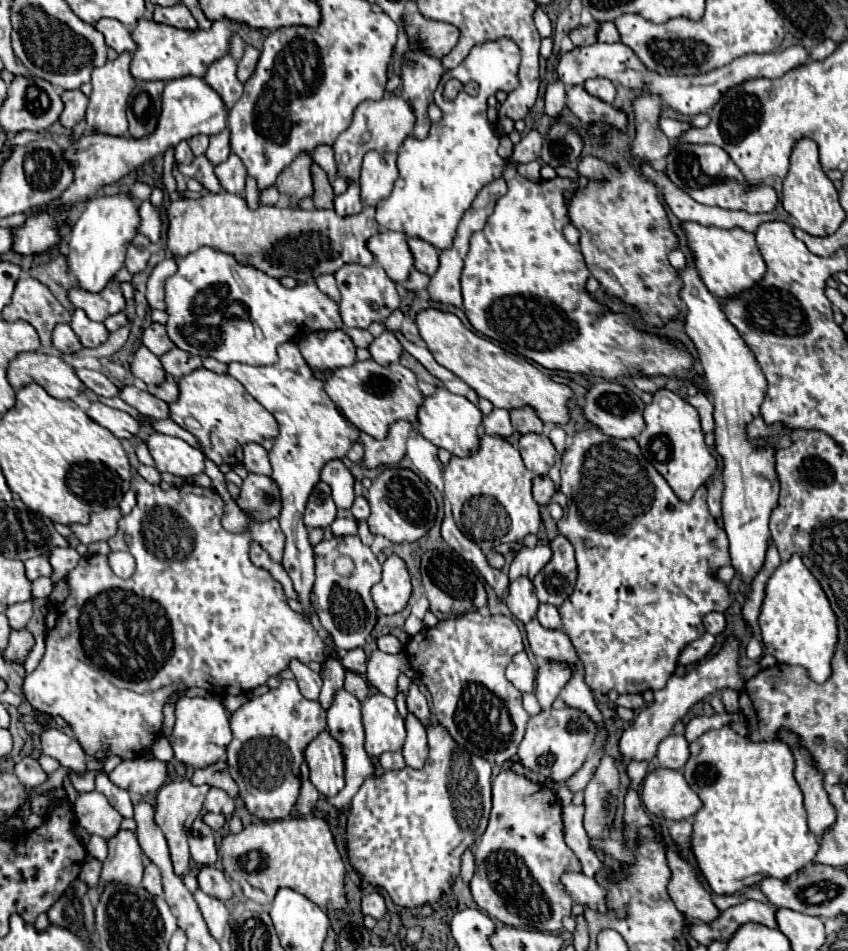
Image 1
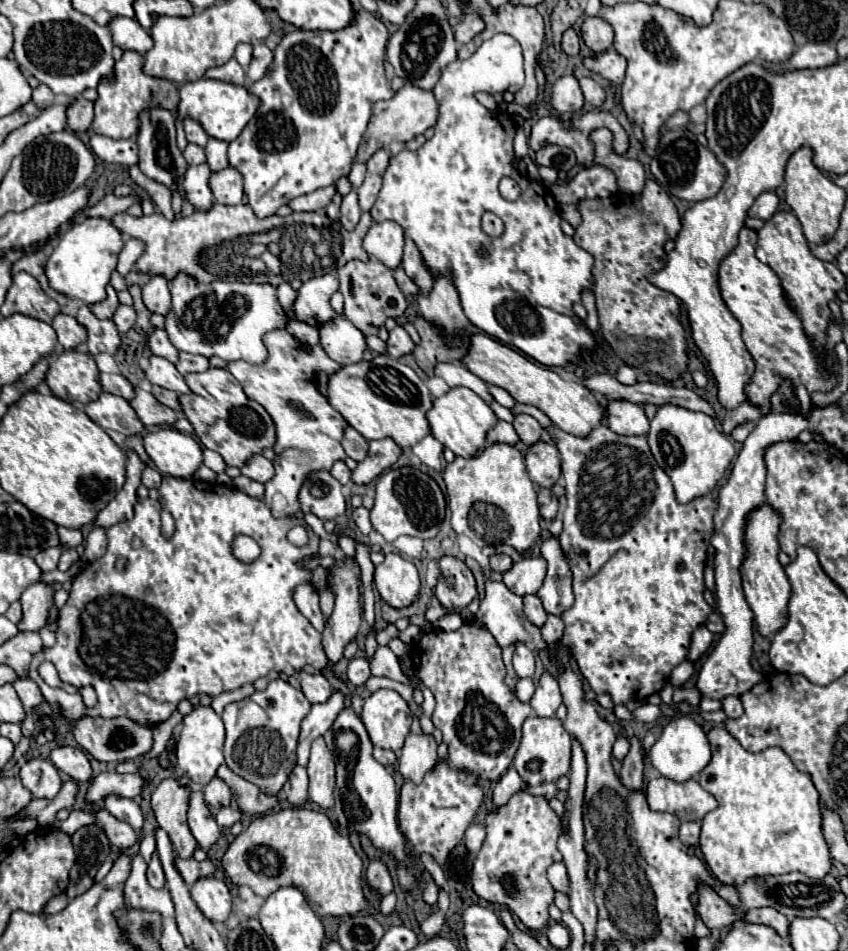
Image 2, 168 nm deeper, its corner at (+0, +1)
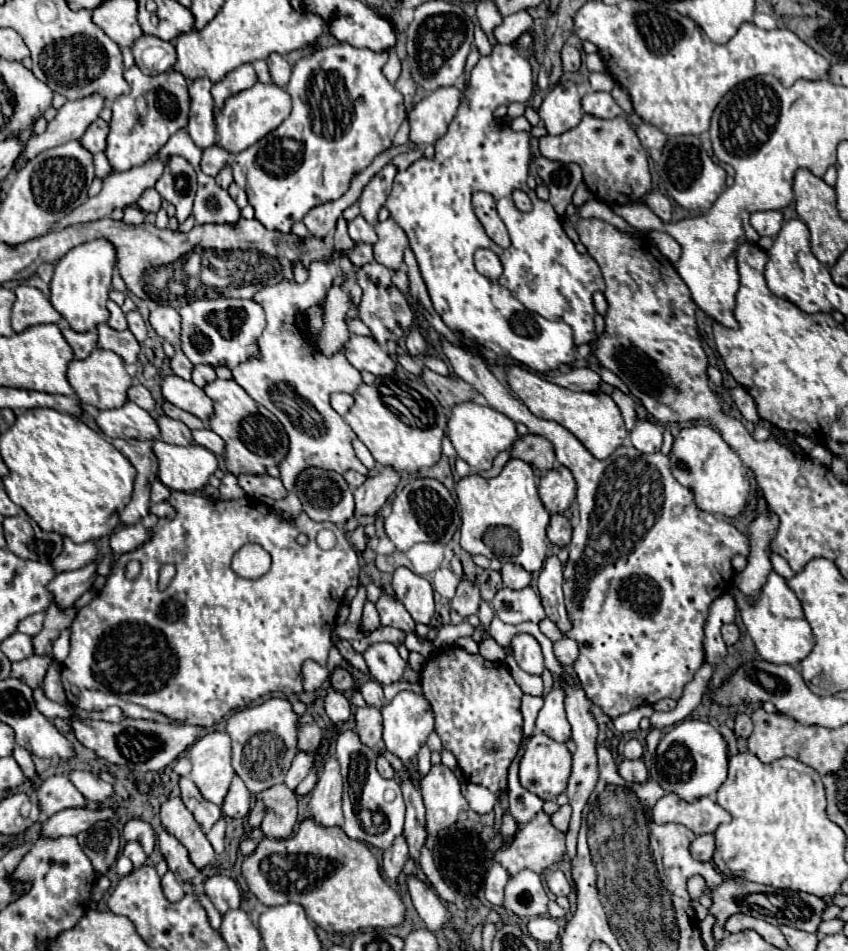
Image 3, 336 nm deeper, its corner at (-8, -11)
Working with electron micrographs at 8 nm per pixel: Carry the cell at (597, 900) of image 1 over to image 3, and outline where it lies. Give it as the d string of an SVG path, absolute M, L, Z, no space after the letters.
M552 869L552 871L546 873L546 885L556 897L558 895L566 895L566 897L570 895L570 883L560 869Z

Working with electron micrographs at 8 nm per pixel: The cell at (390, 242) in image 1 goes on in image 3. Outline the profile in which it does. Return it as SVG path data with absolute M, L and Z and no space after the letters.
M392 219L376 223L374 229L378 235L378 241L374 245L374 259L390 271L398 271L404 265L402 253L408 247L406 233Z

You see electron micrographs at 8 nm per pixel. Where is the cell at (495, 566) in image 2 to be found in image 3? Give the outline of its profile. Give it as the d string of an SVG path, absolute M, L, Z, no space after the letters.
M506 563L502 567L502 581L504 581L504 587L510 587L510 589L524 589L530 585L530 573L526 569L522 569L522 565L514 565L514 563Z

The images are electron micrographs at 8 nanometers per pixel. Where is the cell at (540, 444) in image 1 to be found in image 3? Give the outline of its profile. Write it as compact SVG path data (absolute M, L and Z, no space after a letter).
M556 465L540 477L538 493L550 513L564 513L576 497L576 483L564 465Z

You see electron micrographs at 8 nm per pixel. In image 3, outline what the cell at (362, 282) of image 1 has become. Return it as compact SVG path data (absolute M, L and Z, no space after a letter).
M372 261L356 271L356 279L358 279L358 285L362 287L362 301L358 307L358 317L372 331L372 337L376 339L376 343L386 347L388 341L398 341L400 337L404 337L404 331L412 325L414 315L410 311L406 297L392 283L392 271Z

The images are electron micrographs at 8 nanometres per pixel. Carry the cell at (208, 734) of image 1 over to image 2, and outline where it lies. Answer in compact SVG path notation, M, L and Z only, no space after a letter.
M196 705L182 721L182 731L178 739L178 749L176 749L176 759L178 767L198 785L208 785L212 777L216 775L218 767L224 763L222 755L222 745L224 745L224 725L222 719L212 711L212 707Z

